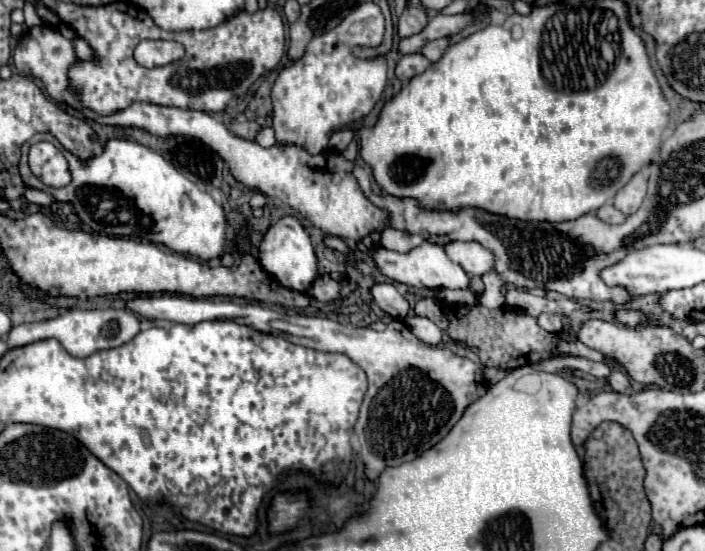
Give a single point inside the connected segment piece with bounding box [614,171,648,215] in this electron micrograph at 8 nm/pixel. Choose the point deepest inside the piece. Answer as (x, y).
(631, 196)

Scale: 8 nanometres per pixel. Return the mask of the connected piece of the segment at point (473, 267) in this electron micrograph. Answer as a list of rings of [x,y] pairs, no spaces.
[[[453,241],[444,246],[450,261],[460,265],[468,275],[484,275],[494,267],[494,257],[478,242]]]

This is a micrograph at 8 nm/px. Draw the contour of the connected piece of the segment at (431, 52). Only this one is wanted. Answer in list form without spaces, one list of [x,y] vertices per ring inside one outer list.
[[[436,39],[436,41],[428,41],[424,47],[422,47],[422,55],[428,59],[428,61],[438,61],[442,57],[442,53],[448,49],[448,39]]]

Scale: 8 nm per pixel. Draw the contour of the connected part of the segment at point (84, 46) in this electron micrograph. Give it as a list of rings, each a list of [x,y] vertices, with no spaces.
[[[76,39],[74,45],[76,45],[76,55],[78,55],[82,61],[92,61],[92,59],[96,57],[94,51],[92,51],[92,47],[90,47],[84,39]]]

